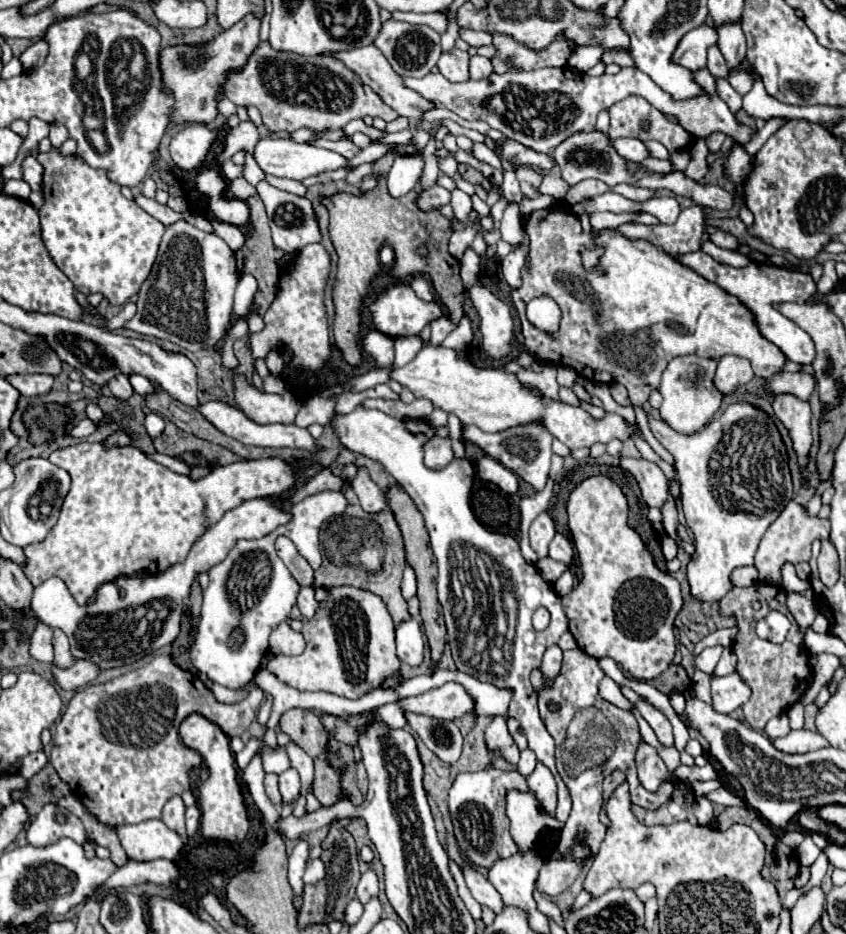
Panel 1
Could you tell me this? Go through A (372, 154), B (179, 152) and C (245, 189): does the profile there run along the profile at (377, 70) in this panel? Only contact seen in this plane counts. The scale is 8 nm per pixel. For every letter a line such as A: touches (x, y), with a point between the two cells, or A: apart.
A: apart
B: apart
C: apart

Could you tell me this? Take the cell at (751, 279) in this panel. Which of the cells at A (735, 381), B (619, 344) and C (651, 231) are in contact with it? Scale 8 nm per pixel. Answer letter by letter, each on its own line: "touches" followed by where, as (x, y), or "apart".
A: apart
B: touches (740, 302)
C: touches (689, 253)

